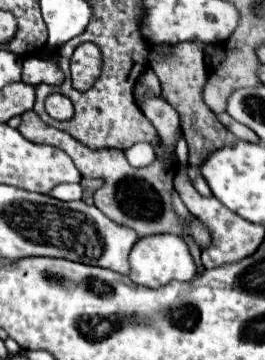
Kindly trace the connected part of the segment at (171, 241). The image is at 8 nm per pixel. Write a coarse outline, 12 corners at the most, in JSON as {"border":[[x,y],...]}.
{"border":[[178,235],[140,237],[130,279],[162,287],[190,281],[196,265]]}

